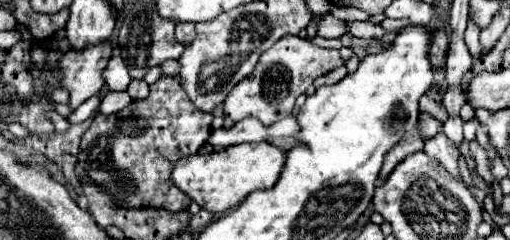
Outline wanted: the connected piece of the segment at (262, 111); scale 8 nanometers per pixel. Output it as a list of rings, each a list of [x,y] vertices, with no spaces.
[[[282,36],[268,52],[264,52],[264,56],[260,56],[252,76],[240,80],[240,84],[236,84],[236,88],[232,88],[232,92],[224,98],[224,116],[234,122],[254,116],[262,124],[270,126],[292,114],[296,98],[306,92],[314,78],[342,64],[344,60],[338,50],[320,48],[300,36]]]

